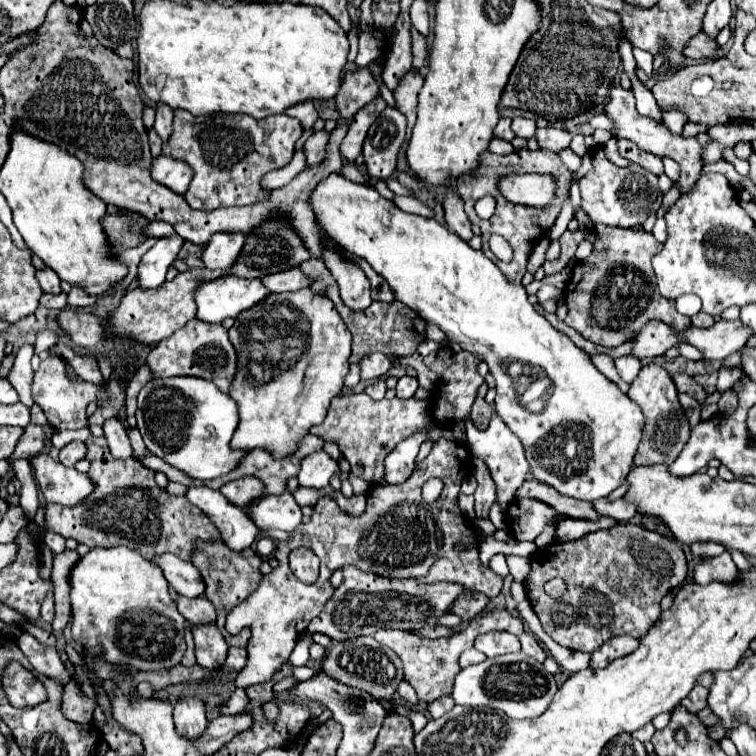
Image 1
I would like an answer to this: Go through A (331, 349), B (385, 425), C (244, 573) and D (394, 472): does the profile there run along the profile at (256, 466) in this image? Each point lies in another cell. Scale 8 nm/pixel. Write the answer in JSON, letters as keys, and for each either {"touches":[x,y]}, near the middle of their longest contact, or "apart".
{"A":{"touches":[273,456]},"B":{"touches":[318,436]},"C":"apart","D":"apart"}

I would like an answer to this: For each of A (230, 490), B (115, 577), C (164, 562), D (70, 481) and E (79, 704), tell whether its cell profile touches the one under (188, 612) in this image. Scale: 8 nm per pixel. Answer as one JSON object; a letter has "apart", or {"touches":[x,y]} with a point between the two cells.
{"A":"apart","B":{"touches":[179,612]},"C":{"touches":[189,596]},"D":"apart","E":"apart"}

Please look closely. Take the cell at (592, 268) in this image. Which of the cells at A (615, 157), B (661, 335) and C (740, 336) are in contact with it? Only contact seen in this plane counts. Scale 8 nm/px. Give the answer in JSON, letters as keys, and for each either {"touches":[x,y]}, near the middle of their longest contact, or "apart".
{"A":"apart","B":{"touches":[651,320]},"C":{"touches":[683,328]}}

